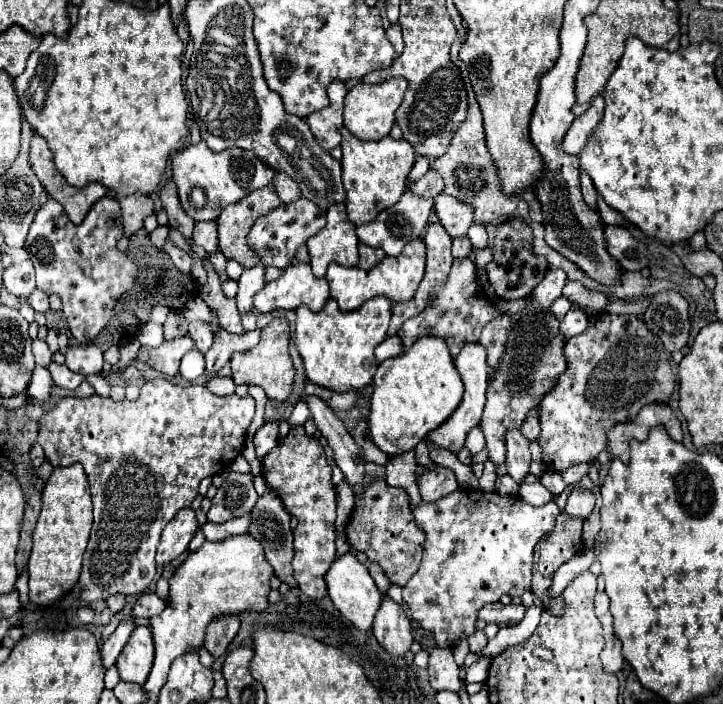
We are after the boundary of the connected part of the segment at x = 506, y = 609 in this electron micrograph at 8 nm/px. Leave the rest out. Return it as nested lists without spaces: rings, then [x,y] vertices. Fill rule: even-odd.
[[[492,603],[492,605],[482,607],[478,617],[484,619],[486,623],[502,625],[502,623],[518,623],[518,621],[522,621],[524,613],[526,613],[526,607],[522,603],[520,605],[514,605],[514,603],[510,603],[510,605]]]

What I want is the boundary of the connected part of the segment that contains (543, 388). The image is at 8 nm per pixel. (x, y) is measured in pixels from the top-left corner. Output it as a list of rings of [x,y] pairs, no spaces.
[[[536,313],[532,317],[524,317],[510,329],[510,337],[506,343],[506,355],[500,361],[496,377],[488,385],[486,407],[482,413],[480,427],[486,435],[488,457],[494,465],[504,465],[504,435],[512,427],[522,427],[524,417],[540,405],[540,399],[554,387],[554,377],[558,377],[566,369],[566,359],[562,355],[564,337],[558,333],[560,321],[550,313]]]

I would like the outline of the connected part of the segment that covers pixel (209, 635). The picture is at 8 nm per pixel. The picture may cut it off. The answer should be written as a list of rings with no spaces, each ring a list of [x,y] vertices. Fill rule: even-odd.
[[[226,615],[216,621],[212,621],[206,629],[206,639],[204,647],[210,651],[210,655],[216,659],[226,653],[230,641],[236,637],[240,629],[240,619],[236,615]]]

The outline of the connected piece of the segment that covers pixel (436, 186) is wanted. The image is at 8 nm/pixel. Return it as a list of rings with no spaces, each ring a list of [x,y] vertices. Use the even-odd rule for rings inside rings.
[[[428,169],[428,173],[422,175],[416,181],[408,181],[408,189],[414,195],[420,195],[420,197],[426,197],[426,199],[434,199],[436,195],[440,195],[442,189],[444,189],[442,185],[444,185],[444,181],[442,181],[442,177],[438,175],[436,169]]]

